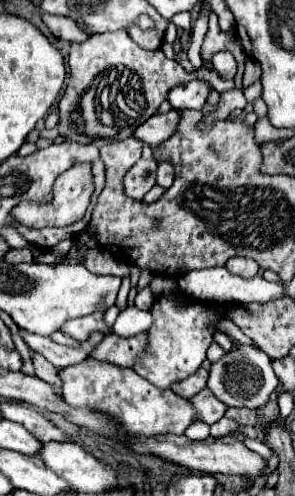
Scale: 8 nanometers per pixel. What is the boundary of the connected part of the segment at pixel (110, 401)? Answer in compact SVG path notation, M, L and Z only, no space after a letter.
M85 359L81 361L79 365L71 365L71 367L65 367L59 371L61 379L63 379L63 399L67 403L73 403L73 405L89 405L93 409L99 409L99 411L105 411L113 417L117 417L121 423L123 423L123 429L129 433L129 435L135 435L135 437L153 437L153 435L161 435L161 433L185 433L185 429L195 421L203 421L207 425L213 425L215 421L219 421L225 411L229 409L225 403L221 403L207 387L203 391L199 391L197 395L185 399L185 397L179 397L177 393L173 393L171 389L159 389L159 387L153 387L147 379L141 379L135 371L131 369L123 369L123 367L113 367L109 363L97 363L95 359Z

